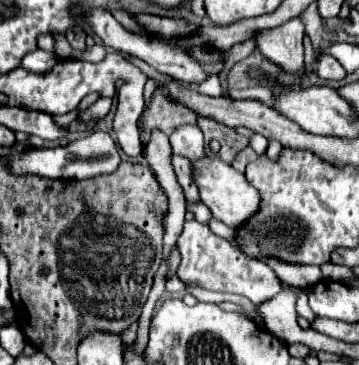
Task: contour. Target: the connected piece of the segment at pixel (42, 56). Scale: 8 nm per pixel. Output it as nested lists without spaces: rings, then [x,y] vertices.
[[[37,50],[35,54],[27,54],[27,58],[23,58],[21,66],[35,72],[35,74],[45,74],[49,70],[53,70],[53,66],[57,64],[57,56],[55,54],[47,54],[45,50]]]

